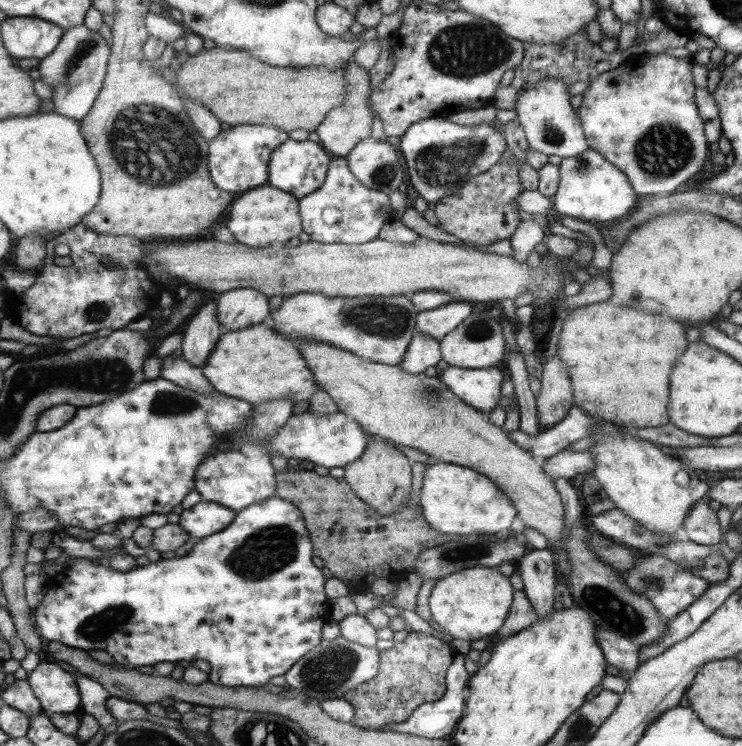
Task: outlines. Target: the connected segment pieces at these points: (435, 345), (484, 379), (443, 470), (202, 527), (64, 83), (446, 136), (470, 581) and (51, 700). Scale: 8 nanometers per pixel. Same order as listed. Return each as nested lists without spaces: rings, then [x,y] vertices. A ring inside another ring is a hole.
[[[416,331],[407,355],[404,356],[399,366],[406,373],[418,375],[425,373],[430,367],[437,366],[441,358],[440,341],[426,337],[426,335],[420,335]]]
[[[449,365],[439,378],[460,400],[480,412],[490,414],[502,400],[500,384],[504,382],[504,374],[498,368],[470,369]]]
[[[431,461],[424,472],[423,486],[416,499],[432,528],[444,534],[492,535],[504,534],[512,524],[512,502],[500,494],[494,481],[464,465]]]
[[[200,501],[180,513],[179,523],[195,540],[222,532],[235,520],[237,512],[216,501]]]
[[[86,25],[65,30],[59,46],[43,58],[37,67],[41,74],[38,79],[52,89],[51,100],[55,106],[54,112],[82,122],[101,91],[103,80],[107,76],[110,56],[111,48],[98,31],[86,28]]]
[[[432,117],[412,124],[400,138],[398,149],[404,157],[410,184],[419,196],[427,202],[436,202],[454,195],[473,176],[491,170],[500,162],[507,142],[491,123],[460,126],[448,118]]]
[[[476,565],[436,581],[428,604],[434,625],[453,638],[460,640],[480,640],[498,632],[510,614],[514,588],[508,582],[508,576],[496,572],[494,567]]]
[[[42,658],[40,664],[28,674],[27,680],[46,712],[74,713],[78,710],[80,693],[70,668]]]

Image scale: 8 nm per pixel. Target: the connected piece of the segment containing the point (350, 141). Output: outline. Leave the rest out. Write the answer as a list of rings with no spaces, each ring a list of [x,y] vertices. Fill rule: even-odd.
[[[353,60],[347,64],[345,72],[345,85],[348,91],[347,99],[335,109],[332,109],[325,119],[318,125],[316,132],[320,137],[320,144],[337,157],[345,157],[358,143],[370,138],[372,132],[372,111],[368,99],[373,91],[370,88],[370,75],[368,70],[358,66]]]

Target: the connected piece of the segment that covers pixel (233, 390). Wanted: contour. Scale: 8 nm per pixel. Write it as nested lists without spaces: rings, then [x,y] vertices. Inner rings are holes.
[[[268,321],[240,330],[224,331],[216,342],[212,355],[206,360],[206,365],[200,370],[215,391],[247,401],[254,407],[275,399],[290,399],[294,405],[300,404],[312,399],[315,392],[320,390],[316,377],[311,368],[308,368],[307,360],[300,354],[300,349],[296,348],[296,343],[276,332]]]

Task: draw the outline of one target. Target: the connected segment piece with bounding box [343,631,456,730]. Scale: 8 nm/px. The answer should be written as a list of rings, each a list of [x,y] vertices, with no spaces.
[[[417,631],[409,632],[404,640],[398,641],[392,648],[381,650],[378,674],[343,696],[355,708],[351,723],[368,730],[380,730],[384,725],[408,720],[419,705],[442,699],[447,685],[444,684],[444,676],[447,676],[447,671],[455,660],[454,651],[456,650],[444,644],[441,639]]]

